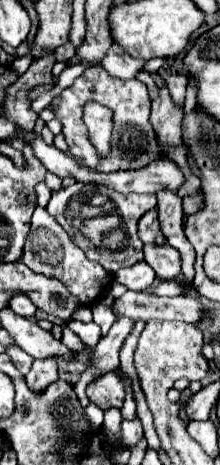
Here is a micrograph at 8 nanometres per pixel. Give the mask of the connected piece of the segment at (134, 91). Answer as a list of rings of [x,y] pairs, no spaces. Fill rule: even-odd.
[[[92,66],[80,78],[76,78],[74,84],[70,88],[66,88],[54,100],[54,106],[56,106],[56,118],[64,124],[62,134],[64,134],[66,144],[68,144],[68,154],[74,160],[78,160],[82,166],[88,166],[88,168],[98,170],[98,172],[116,172],[116,170],[124,170],[130,166],[132,166],[132,170],[138,170],[138,168],[144,168],[156,160],[170,160],[170,162],[178,164],[186,176],[182,188],[178,188],[176,194],[186,196],[186,194],[198,194],[200,192],[200,180],[190,170],[190,164],[186,158],[186,148],[182,144],[180,146],[158,144],[156,132],[148,120],[150,118],[150,96],[148,96],[148,88],[144,82],[140,82],[136,78],[120,80],[120,78],[110,76],[102,66]],[[88,100],[94,100],[94,102],[98,102],[98,104],[102,104],[114,112],[114,136],[132,136],[132,154],[126,148],[116,144],[114,152],[106,160],[102,160],[102,156],[98,156],[96,148],[88,140],[86,124],[82,119],[84,106],[88,104]]]

